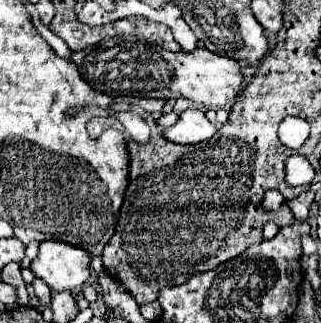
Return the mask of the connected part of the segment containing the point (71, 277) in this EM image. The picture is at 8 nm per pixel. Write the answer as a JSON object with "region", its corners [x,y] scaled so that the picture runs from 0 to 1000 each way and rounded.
{"region":[[[140,743],[90,830],[109,861],[128,861],[159,898],[196,904],[252,892],[271,873],[283,848],[277,811],[283,799],[265,774],[178,743]]]}

